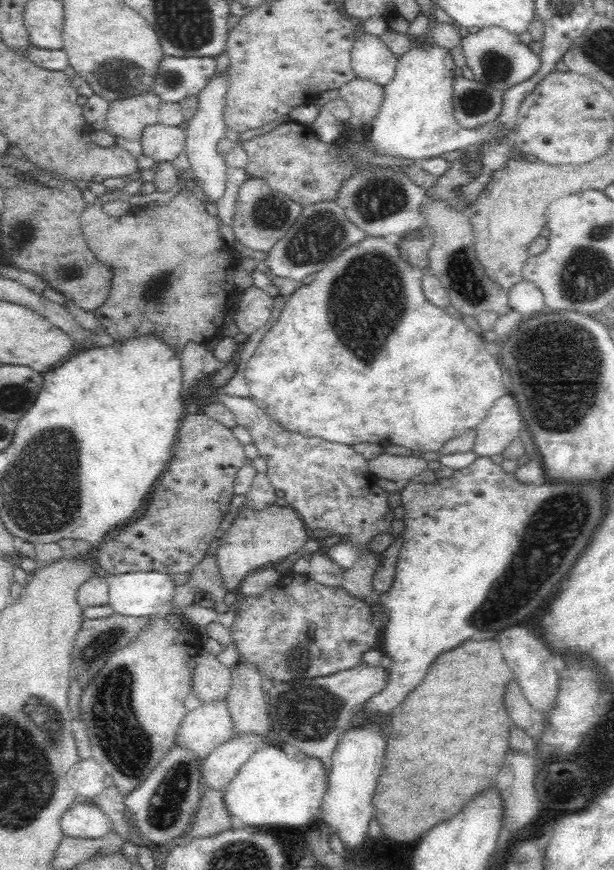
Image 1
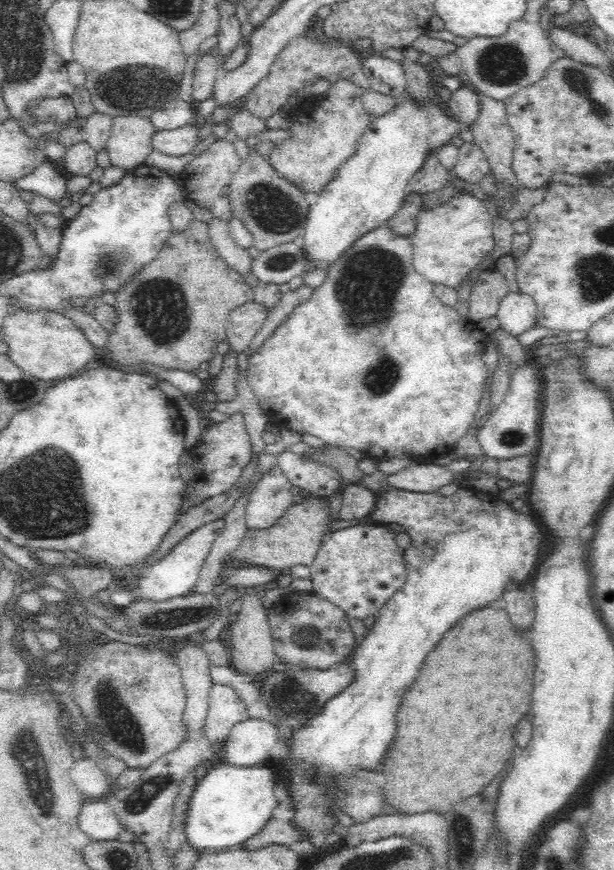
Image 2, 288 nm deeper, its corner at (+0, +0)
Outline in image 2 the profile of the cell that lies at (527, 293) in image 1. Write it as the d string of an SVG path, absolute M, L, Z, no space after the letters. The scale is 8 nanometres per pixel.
M508 294L498 308L496 314L500 328L510 332L512 336L518 336L526 330L532 330L536 320L538 320L538 310L536 310L536 302L528 296L520 294Z

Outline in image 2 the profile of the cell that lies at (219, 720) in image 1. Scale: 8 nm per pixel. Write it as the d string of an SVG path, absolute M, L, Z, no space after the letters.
M218 686L210 690L210 708L206 716L206 738L212 744L224 744L230 736L230 730L242 722L248 720L248 704L240 700L234 688L230 686Z

